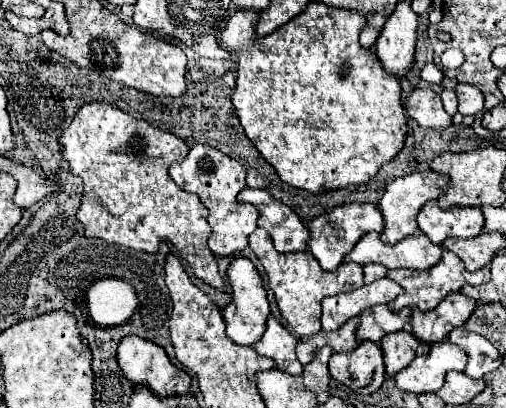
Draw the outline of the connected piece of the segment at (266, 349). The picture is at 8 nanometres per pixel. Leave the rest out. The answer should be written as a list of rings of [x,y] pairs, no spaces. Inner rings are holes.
[[[269,317],[263,339],[255,345],[255,351],[261,357],[273,359],[279,371],[285,371],[289,375],[301,375],[303,365],[297,361],[295,345],[297,337],[291,331],[287,331],[275,317]]]

